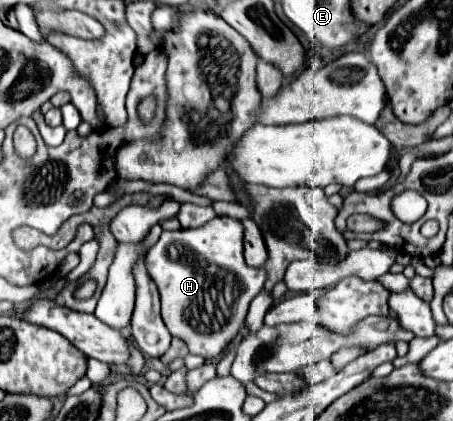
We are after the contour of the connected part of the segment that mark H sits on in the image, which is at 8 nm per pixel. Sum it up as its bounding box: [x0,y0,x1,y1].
[145,218,265,360]

